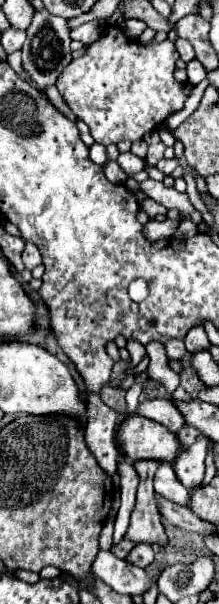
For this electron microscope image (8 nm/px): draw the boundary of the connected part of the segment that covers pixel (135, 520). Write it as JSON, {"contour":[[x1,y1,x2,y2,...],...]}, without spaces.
{"contour":[[140,460,134,462,134,468,140,476,138,484,138,494,136,494,136,508,132,512,130,528,128,528,124,538,138,542,146,542,150,545,158,544,162,550,168,546,168,536,162,526,162,516,158,512,156,500,154,500,154,488,152,488,152,478,154,472,158,470,156,460]]}

